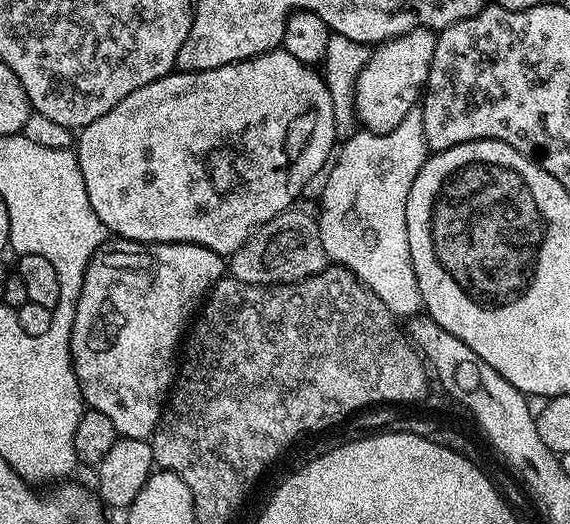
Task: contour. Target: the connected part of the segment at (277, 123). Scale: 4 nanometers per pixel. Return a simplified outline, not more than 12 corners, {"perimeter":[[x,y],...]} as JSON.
{"perimeter":[[285,47],[76,136],[107,233],[224,258],[335,148]]}

